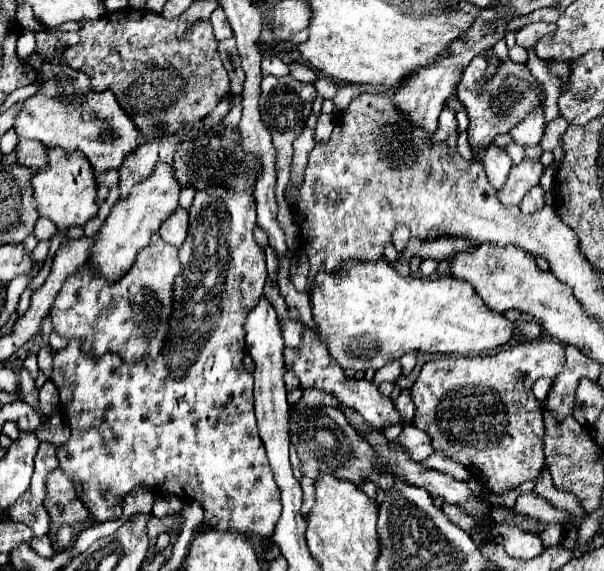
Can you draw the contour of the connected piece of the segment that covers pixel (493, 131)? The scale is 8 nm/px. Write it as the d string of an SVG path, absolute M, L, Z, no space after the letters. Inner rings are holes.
M475 56L469 62L469 66L463 70L459 82L459 100L463 102L469 116L469 130L467 130L469 144L471 148L481 148L481 150L489 148L499 134L505 134L515 124L519 124L537 104L537 92L539 92L537 80L533 78L533 74L525 64L503 62L491 80L485 80L485 68L487 60L483 56ZM477 82L483 82L481 92L477 90Z

